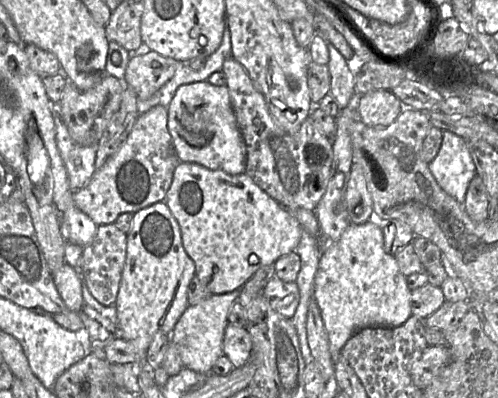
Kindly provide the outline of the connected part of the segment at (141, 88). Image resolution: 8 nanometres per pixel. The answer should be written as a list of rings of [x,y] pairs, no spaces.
[[[154,51],[144,55],[133,56],[127,66],[124,83],[134,91],[139,100],[147,100],[172,79],[180,64],[188,63],[181,63]]]

